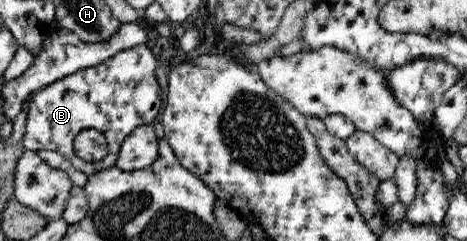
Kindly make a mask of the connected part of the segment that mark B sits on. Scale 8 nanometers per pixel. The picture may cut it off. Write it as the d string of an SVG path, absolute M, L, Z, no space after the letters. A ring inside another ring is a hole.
M146 44L118 52L116 55L106 59L100 65L86 67L76 74L66 76L65 79L56 81L46 88L33 94L28 109L28 119L26 123L26 134L23 137L23 145L26 150L42 154L45 150L56 151L77 170L83 171L87 176L94 175L101 169L106 169L115 165L118 159L124 139L137 127L152 125L160 116L164 107L164 93L158 80L156 80L156 68L159 62L152 54L152 50ZM84 129L97 129L104 135L107 142L108 154L100 161L88 162L78 159L74 152L74 139Z

